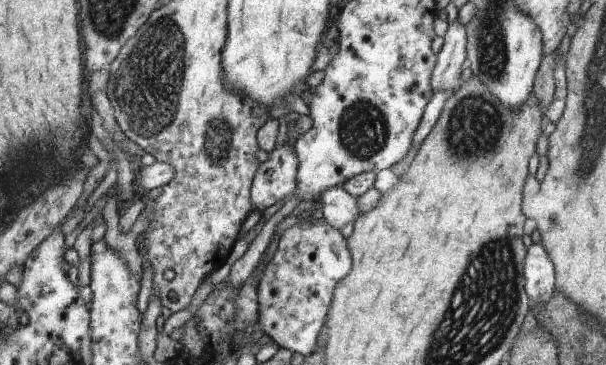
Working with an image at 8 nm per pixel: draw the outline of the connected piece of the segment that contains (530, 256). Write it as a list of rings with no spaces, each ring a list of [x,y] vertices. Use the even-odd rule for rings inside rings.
[[[533,243],[528,248],[524,268],[525,282],[531,303],[549,302],[556,290],[556,268],[545,246]]]

